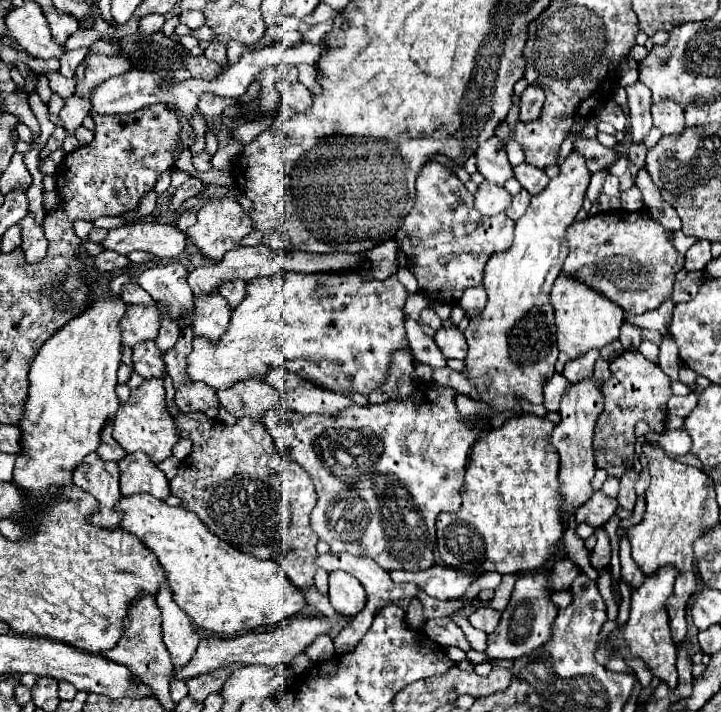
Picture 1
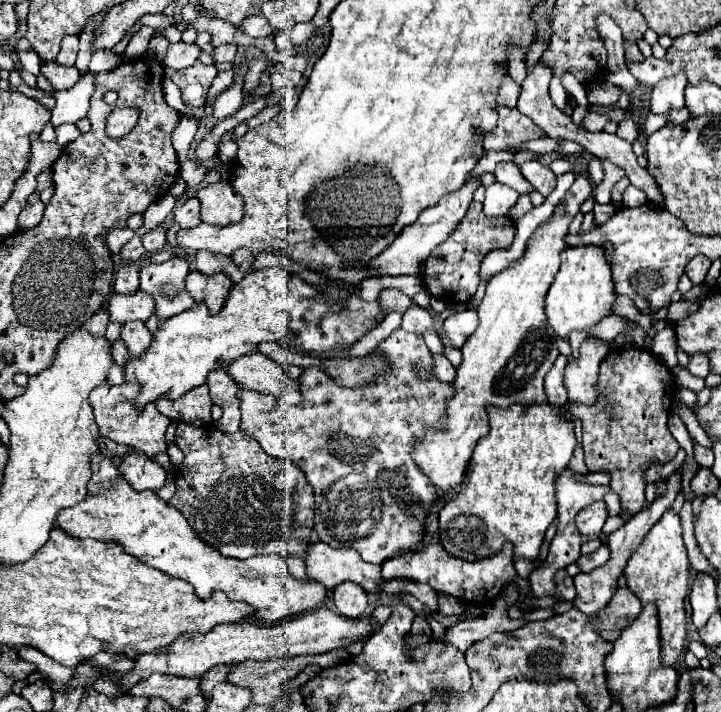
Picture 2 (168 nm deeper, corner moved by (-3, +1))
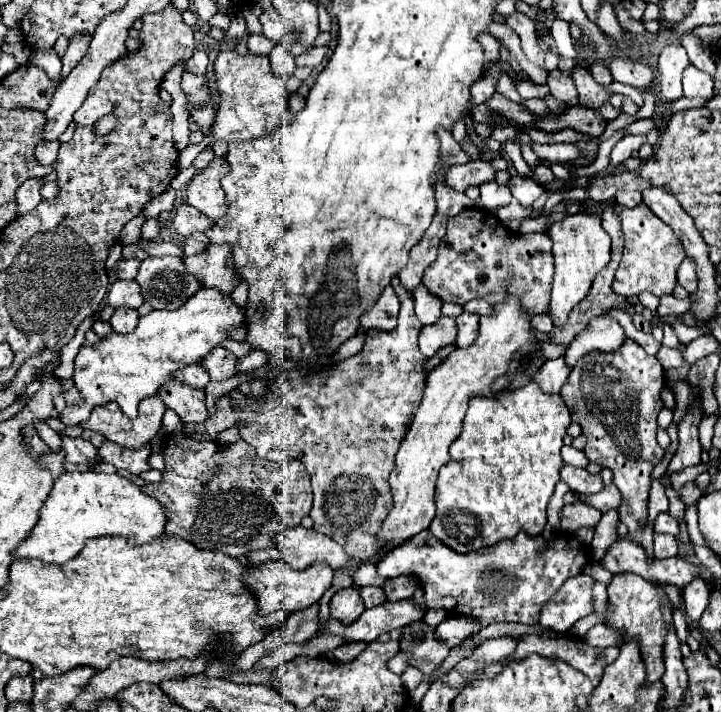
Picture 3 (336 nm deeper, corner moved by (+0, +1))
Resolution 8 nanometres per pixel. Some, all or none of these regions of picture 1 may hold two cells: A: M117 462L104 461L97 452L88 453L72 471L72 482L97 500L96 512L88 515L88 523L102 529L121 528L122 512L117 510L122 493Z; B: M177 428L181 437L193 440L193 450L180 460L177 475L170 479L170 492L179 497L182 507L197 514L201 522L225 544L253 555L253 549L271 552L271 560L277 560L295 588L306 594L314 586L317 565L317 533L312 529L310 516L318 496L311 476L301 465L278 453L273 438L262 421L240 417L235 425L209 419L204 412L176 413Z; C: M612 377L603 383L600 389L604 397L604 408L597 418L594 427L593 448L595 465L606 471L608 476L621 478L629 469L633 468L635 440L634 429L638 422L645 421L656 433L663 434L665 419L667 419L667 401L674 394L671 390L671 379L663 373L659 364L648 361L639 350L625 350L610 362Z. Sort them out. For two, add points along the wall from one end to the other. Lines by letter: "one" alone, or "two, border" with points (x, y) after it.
A: one
B: one
C: one

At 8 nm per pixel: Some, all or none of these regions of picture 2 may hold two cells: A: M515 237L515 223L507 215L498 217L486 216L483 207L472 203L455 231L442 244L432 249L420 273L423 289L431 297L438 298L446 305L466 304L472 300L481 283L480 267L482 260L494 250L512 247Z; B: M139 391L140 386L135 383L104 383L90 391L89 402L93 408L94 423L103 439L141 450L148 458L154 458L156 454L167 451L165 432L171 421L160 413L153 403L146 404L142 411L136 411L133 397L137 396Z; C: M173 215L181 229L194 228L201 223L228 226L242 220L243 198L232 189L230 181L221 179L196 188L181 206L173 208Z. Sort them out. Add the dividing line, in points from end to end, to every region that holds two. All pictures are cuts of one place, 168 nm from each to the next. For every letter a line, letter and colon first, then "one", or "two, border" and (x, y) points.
A: one
B: one
C: two, border (192, 195), (199, 201), (200, 219), (202, 222)

